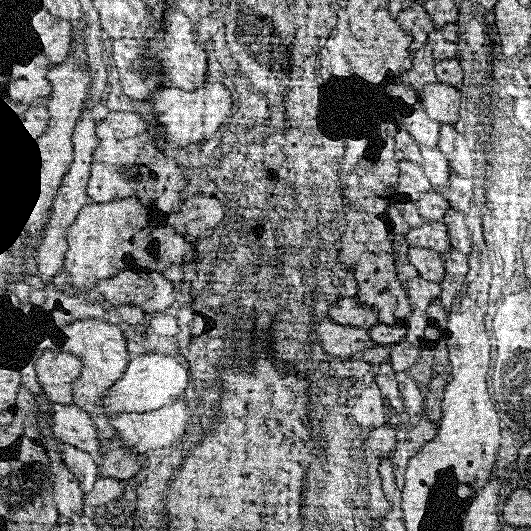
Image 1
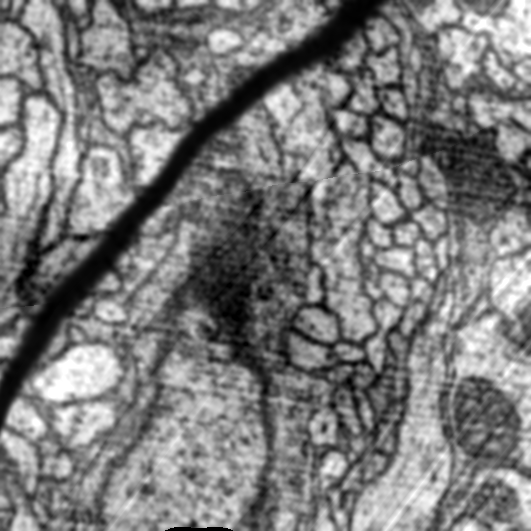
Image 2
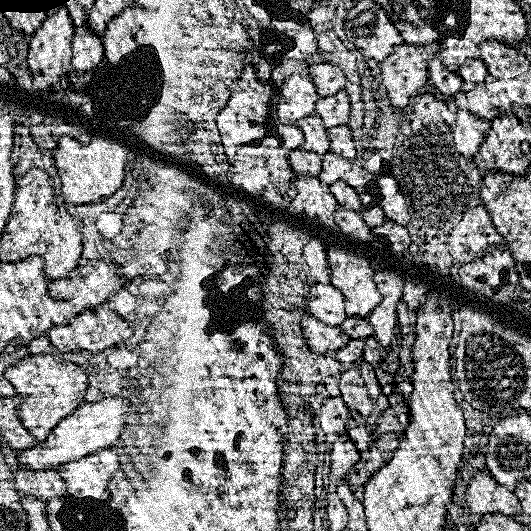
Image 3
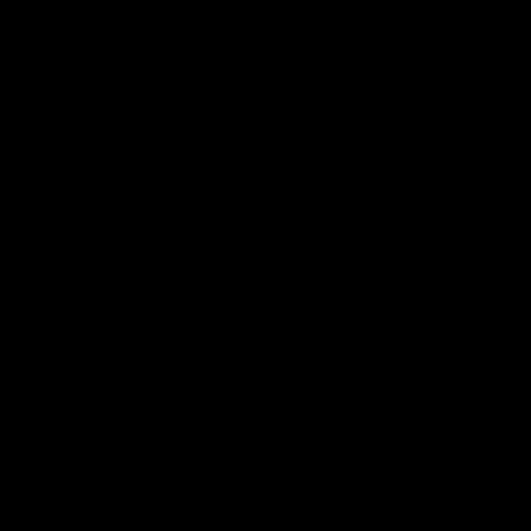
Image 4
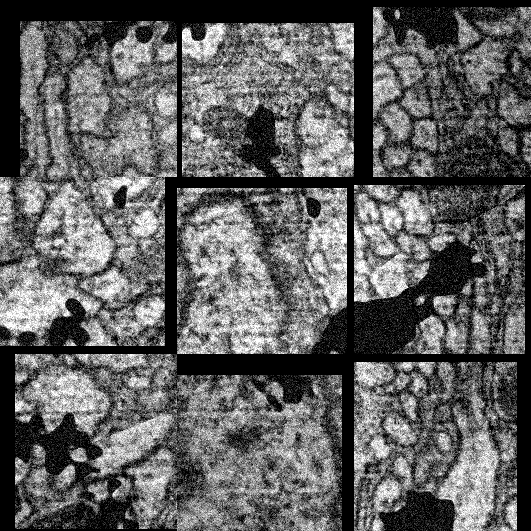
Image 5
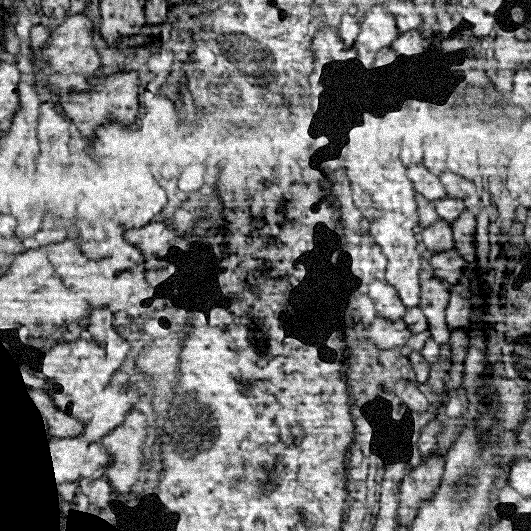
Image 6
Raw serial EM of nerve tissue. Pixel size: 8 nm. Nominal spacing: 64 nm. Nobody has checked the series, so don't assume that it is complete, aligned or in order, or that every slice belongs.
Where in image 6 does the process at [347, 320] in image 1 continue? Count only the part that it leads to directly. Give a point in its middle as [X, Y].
[386, 298]

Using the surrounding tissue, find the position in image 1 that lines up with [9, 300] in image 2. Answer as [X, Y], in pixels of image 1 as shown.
[36, 271]

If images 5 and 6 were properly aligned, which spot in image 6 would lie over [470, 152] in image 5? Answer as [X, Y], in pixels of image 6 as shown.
[466, 95]

